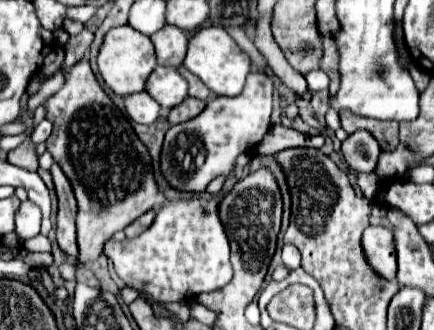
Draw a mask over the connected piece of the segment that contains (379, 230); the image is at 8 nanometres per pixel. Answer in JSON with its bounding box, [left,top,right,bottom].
[362,226,396,280]

